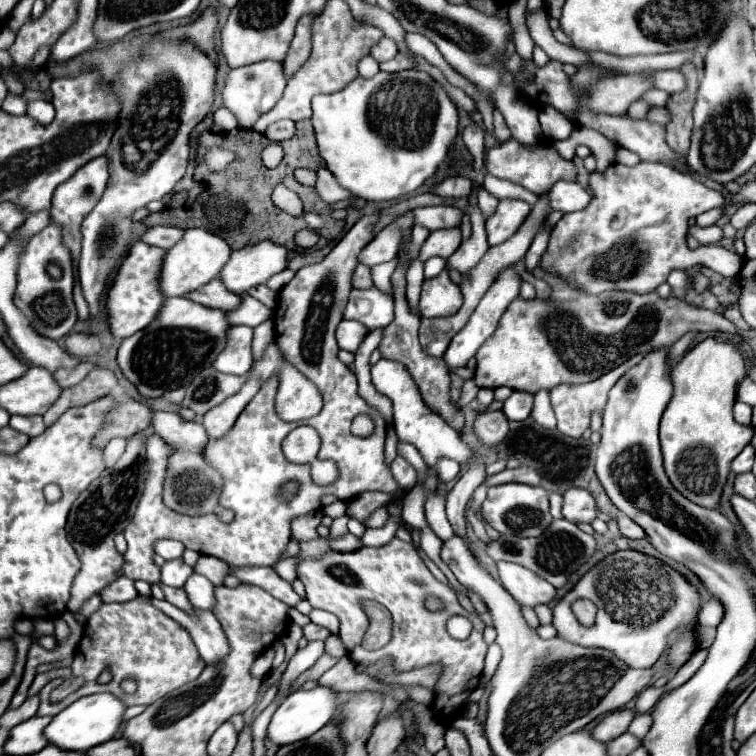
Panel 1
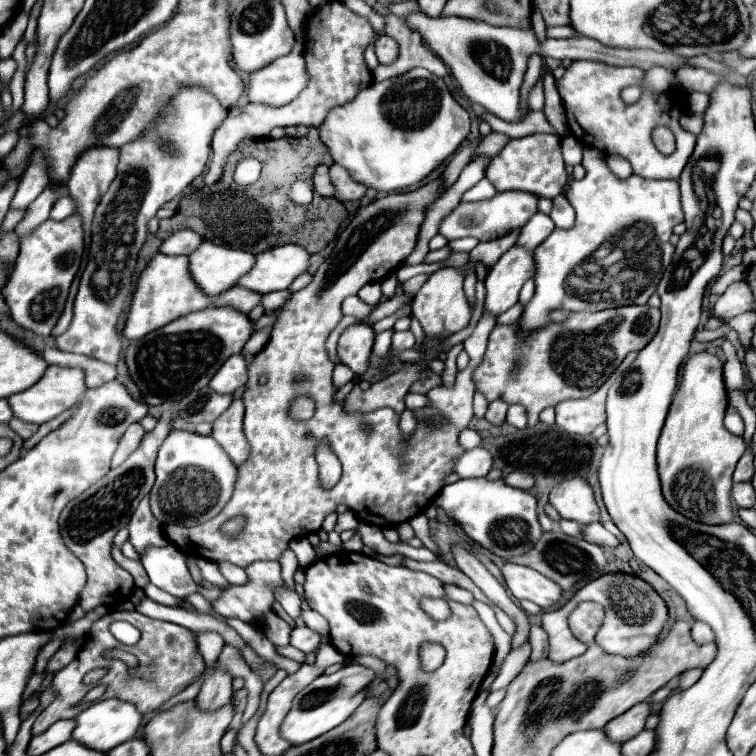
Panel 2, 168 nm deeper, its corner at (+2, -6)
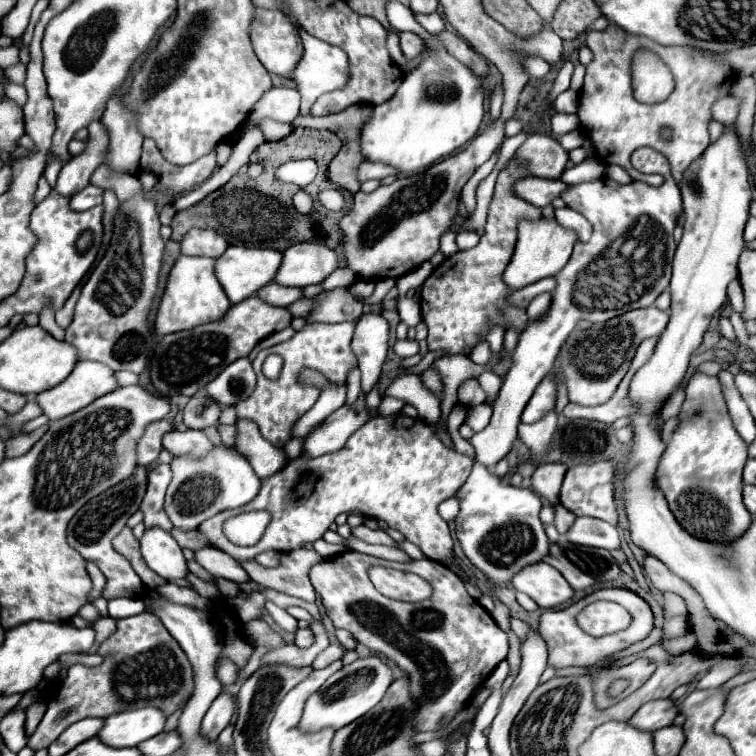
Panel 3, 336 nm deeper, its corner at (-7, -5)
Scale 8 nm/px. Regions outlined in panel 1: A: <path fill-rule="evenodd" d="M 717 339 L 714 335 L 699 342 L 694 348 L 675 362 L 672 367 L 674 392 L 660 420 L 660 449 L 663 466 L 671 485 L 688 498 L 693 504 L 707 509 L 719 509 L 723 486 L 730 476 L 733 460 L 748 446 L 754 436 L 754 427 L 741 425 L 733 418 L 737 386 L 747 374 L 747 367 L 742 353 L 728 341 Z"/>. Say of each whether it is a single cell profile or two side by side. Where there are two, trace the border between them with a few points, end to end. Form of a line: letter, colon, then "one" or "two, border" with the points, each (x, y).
A: one

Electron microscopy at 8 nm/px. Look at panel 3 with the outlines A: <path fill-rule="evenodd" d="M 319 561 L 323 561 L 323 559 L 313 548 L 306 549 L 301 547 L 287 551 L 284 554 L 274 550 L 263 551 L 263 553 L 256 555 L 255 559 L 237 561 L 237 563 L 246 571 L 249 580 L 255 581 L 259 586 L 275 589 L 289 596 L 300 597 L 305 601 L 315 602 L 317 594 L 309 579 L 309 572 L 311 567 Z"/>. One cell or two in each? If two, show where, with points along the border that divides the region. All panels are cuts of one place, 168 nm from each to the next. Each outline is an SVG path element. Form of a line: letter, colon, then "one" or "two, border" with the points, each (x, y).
A: two, border (281, 554), (280, 562), (273, 567), (266, 567), (254, 559)

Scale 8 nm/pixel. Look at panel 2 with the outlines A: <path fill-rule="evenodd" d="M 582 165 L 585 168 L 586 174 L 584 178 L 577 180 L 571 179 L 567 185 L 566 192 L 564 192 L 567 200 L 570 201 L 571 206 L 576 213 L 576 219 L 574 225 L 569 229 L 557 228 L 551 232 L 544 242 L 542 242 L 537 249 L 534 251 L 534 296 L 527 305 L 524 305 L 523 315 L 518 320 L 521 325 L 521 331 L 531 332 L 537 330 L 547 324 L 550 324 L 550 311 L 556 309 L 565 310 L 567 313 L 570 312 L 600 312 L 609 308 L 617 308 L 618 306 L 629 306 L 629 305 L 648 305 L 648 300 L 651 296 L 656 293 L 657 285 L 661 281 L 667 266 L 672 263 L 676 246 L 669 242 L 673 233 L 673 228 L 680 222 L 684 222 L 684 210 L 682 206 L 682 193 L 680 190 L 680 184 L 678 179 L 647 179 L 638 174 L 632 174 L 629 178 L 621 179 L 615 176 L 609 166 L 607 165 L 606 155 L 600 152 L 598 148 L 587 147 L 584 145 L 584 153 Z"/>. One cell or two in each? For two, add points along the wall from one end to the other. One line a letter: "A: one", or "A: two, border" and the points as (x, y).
A: one

